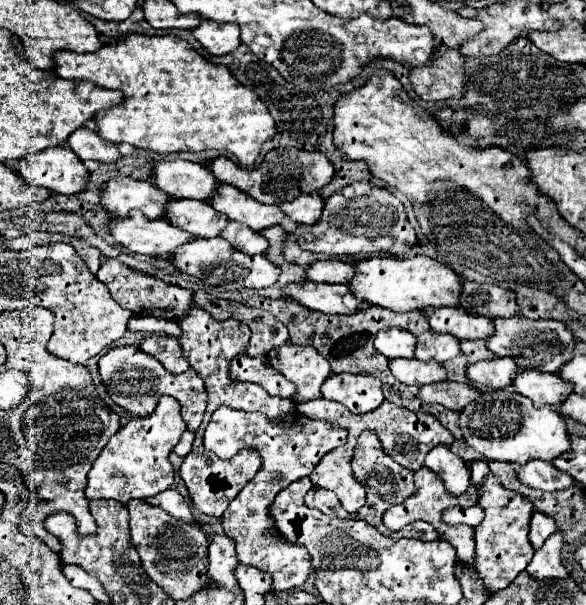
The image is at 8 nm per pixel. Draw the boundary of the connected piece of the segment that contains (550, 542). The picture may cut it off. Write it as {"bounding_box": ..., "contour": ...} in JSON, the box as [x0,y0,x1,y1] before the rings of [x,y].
{"bounding_box":[526,533,568,579],"contour":[[[554,533],[546,539],[546,543],[536,549],[532,561],[526,567],[526,573],[532,579],[564,579],[568,571],[560,563],[560,549],[562,549],[562,533]]]}

